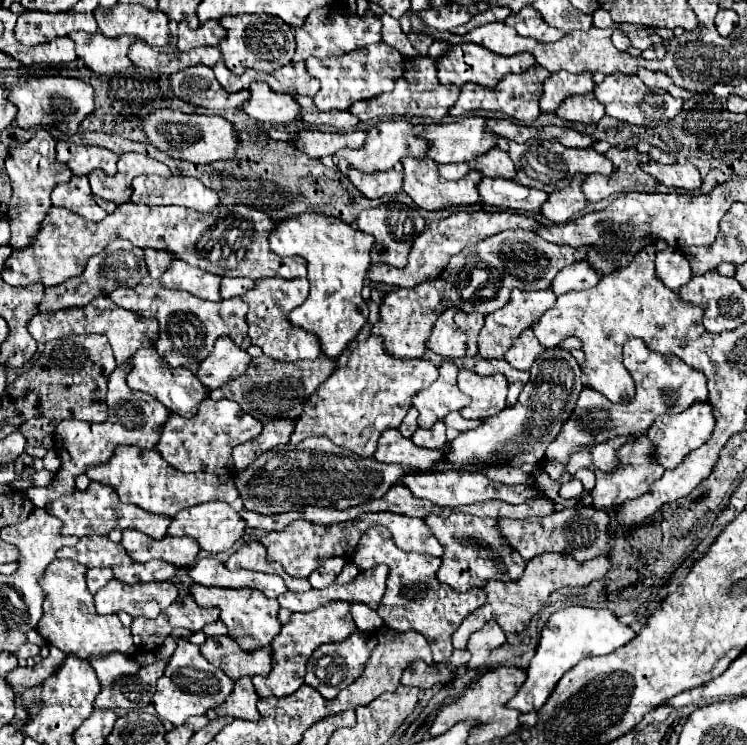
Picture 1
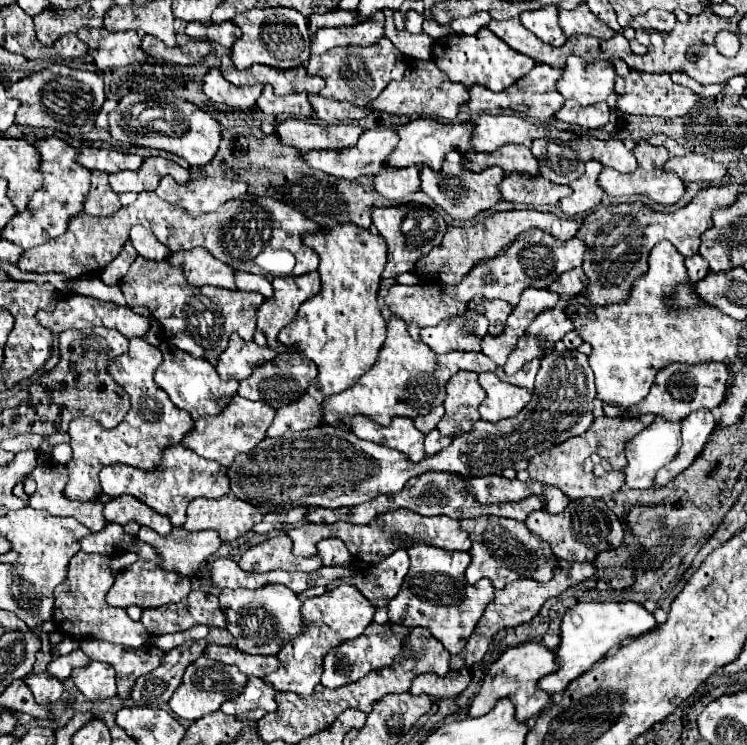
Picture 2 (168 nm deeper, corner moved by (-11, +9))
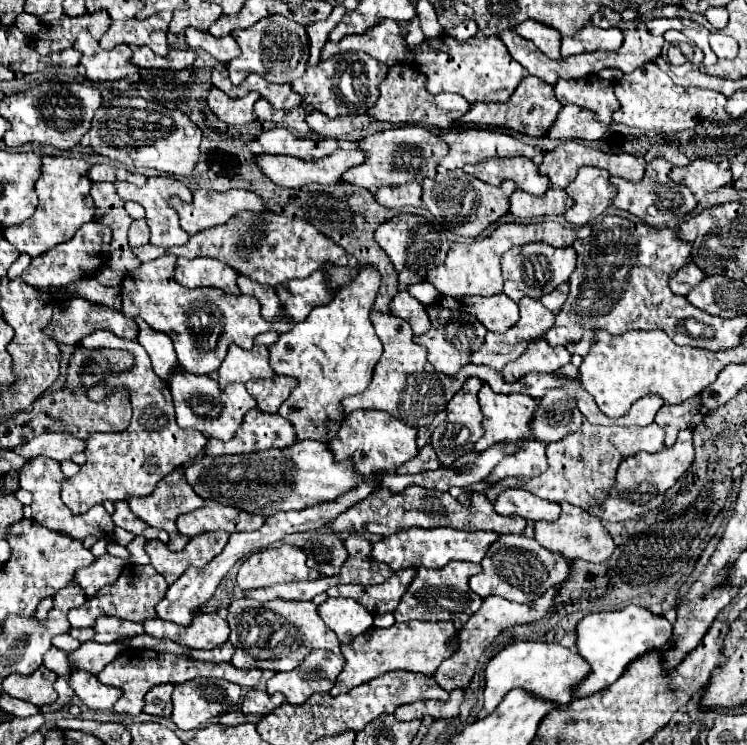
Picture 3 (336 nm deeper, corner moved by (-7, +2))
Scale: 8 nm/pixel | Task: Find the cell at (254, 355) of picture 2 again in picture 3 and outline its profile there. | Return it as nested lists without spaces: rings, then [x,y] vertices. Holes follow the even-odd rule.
[[[231,345],[229,353],[223,361],[223,365],[219,367],[219,387],[225,389],[227,385],[239,381],[239,383],[247,383],[247,381],[255,381],[255,379],[271,379],[275,377],[271,365],[269,365],[269,349],[267,347],[253,347],[249,349],[241,349],[239,345]]]

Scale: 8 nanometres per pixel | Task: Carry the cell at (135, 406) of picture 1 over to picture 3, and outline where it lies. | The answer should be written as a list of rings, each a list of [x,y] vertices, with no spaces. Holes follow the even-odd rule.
[[[93,331],[81,341],[81,345],[87,349],[129,349],[135,355],[135,367],[131,371],[107,377],[105,383],[99,383],[87,391],[89,399],[98,403],[113,392],[115,385],[125,385],[131,393],[133,419],[121,433],[97,433],[87,439],[87,463],[79,469],[77,475],[61,483],[61,499],[73,515],[83,515],[93,505],[103,503],[105,499],[125,501],[129,497],[151,495],[155,485],[165,475],[197,457],[207,443],[207,437],[203,433],[179,429],[169,387],[153,373],[149,355],[137,341],[119,339],[109,331]]]

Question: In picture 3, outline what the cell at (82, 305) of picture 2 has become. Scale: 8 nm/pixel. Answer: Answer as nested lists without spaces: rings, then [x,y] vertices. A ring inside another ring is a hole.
[[[75,297],[75,299],[69,299],[69,301],[57,303],[57,305],[53,307],[53,319],[51,319],[51,323],[45,327],[43,333],[45,333],[47,337],[55,339],[57,343],[77,345],[83,337],[87,337],[91,331],[97,331],[97,329],[111,331],[111,333],[115,333],[117,337],[123,337],[123,339],[129,339],[129,341],[135,341],[135,339],[137,339],[137,323],[135,323],[133,319],[123,317],[121,311],[117,311],[117,309],[91,303],[91,301],[83,299],[83,297]]]

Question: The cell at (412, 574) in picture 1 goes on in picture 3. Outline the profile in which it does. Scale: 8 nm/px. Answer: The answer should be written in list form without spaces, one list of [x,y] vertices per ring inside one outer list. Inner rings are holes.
[[[451,561],[443,569],[417,569],[417,577],[413,579],[407,595],[403,595],[403,603],[399,603],[395,611],[395,621],[453,621],[455,627],[463,627],[463,623],[481,607],[481,597],[469,589],[469,579],[481,573],[481,565]]]

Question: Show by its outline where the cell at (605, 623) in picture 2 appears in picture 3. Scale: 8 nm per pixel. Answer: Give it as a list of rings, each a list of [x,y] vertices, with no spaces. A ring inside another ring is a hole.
[[[627,605],[621,611],[613,613],[591,613],[577,625],[577,649],[583,659],[589,661],[593,667],[591,675],[575,689],[575,697],[589,697],[593,693],[603,691],[605,687],[613,685],[627,669],[627,665],[651,651],[663,649],[671,639],[673,627],[671,623],[651,613],[649,609],[643,609],[639,605]]]

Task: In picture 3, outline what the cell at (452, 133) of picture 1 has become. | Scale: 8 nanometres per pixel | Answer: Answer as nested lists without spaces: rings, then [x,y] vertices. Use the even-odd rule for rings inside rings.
[[[403,125],[387,131],[379,131],[373,135],[367,135],[357,141],[359,149],[367,153],[365,161],[357,167],[351,167],[343,173],[343,183],[351,183],[365,189],[377,189],[377,187],[397,187],[411,181],[423,181],[425,177],[435,177],[435,169],[441,157],[447,155],[447,145],[439,143],[439,137],[419,125]],[[395,161],[401,163],[401,167],[395,167]]]

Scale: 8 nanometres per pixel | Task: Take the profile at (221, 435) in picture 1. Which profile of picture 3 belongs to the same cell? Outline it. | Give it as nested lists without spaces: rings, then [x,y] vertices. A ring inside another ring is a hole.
[[[257,409],[247,413],[243,427],[239,427],[235,439],[219,443],[217,439],[209,439],[205,453],[209,457],[231,455],[231,453],[251,453],[251,451],[265,451],[271,447],[285,449],[297,443],[295,429],[289,421],[281,419],[279,415],[263,415]]]

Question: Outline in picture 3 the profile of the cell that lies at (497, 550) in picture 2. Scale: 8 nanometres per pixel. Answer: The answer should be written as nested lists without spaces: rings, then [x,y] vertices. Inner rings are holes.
[[[499,535],[499,541],[493,543],[487,555],[481,561],[483,573],[471,577],[469,587],[479,597],[499,595],[515,603],[531,603],[543,595],[549,587],[561,585],[569,575],[569,561],[555,551],[547,551],[535,539],[525,535]]]

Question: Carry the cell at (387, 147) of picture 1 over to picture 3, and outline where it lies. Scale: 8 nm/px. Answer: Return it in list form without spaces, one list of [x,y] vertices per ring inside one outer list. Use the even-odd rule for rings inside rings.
[[[339,149],[339,151],[335,151],[335,153],[331,153],[323,159],[311,159],[311,161],[291,159],[287,155],[265,155],[265,153],[255,155],[255,163],[267,179],[271,179],[279,187],[291,187],[291,189],[297,189],[297,187],[303,187],[303,185],[309,185],[309,183],[321,183],[321,185],[341,183],[343,171],[363,163],[363,159],[365,159],[365,155],[359,149],[351,149],[351,151],[341,151]]]

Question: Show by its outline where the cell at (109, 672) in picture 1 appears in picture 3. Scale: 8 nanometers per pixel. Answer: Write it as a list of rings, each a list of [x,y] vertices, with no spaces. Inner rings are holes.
[[[129,651],[129,653],[119,655],[119,659],[115,659],[115,663],[109,663],[97,677],[105,685],[115,685],[115,687],[123,689],[123,697],[115,703],[115,711],[119,715],[135,717],[135,715],[139,715],[143,711],[147,691],[151,687],[155,687],[155,685],[163,685],[163,683],[181,685],[181,683],[199,679],[199,677],[213,677],[213,679],[227,679],[231,683],[237,683],[239,687],[253,689],[261,679],[261,671],[259,669],[239,671],[239,669],[231,667],[231,663],[195,661],[185,653],[183,655],[173,655],[173,653],[155,653],[155,651]]]

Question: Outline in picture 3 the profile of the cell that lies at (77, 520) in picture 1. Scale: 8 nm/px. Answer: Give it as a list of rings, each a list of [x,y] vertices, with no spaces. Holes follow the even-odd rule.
[[[115,501],[115,515],[113,515],[113,523],[117,527],[123,527],[125,531],[133,533],[133,535],[141,535],[145,537],[147,541],[161,541],[161,543],[167,543],[169,541],[169,535],[165,531],[159,531],[159,529],[153,529],[151,525],[143,523],[139,517],[135,517],[127,505],[127,501]]]

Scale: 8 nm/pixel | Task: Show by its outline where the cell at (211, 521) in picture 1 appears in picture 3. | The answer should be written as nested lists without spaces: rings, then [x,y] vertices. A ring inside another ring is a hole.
[[[205,503],[197,511],[179,515],[177,529],[187,537],[195,537],[209,531],[227,531],[227,533],[255,531],[263,523],[265,523],[263,515],[253,515],[229,505]]]

